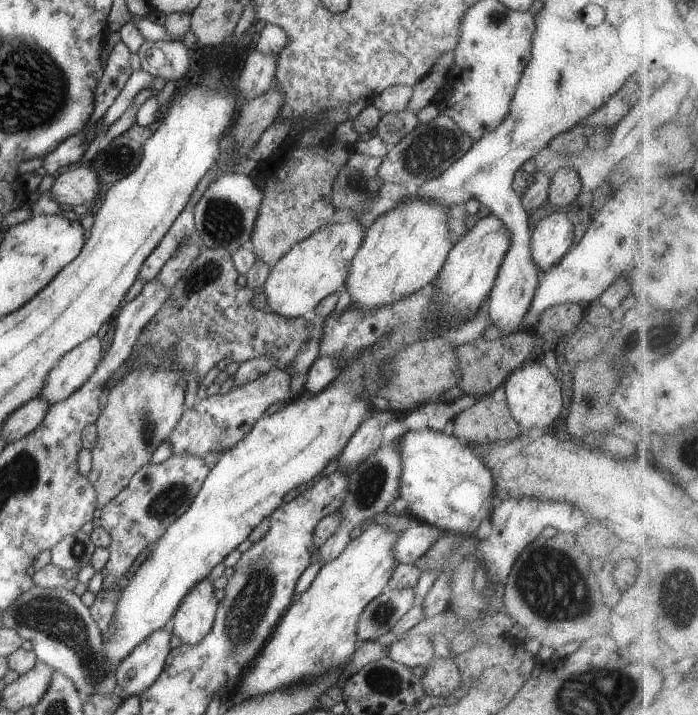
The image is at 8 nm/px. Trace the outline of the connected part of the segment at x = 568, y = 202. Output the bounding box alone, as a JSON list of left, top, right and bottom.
[547,169,582,210]

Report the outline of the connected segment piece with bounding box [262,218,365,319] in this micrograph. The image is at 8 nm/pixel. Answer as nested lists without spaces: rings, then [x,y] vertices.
[[[354,218],[344,224],[327,225],[286,252],[264,280],[264,298],[271,312],[284,318],[302,318],[330,294],[344,286],[352,258],[364,241],[365,228]]]

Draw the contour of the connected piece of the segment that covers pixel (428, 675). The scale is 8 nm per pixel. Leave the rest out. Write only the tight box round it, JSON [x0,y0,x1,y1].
[420,656,460,699]

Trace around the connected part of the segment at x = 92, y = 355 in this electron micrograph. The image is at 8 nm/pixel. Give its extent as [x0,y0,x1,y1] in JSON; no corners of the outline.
[40,334,102,404]

